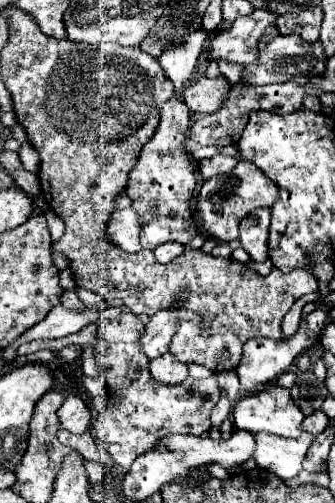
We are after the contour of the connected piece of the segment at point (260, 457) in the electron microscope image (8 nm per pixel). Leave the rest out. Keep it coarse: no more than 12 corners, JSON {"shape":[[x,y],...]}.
{"shape":[[264,431],[254,460],[282,480],[296,478],[316,437],[284,438]]}

